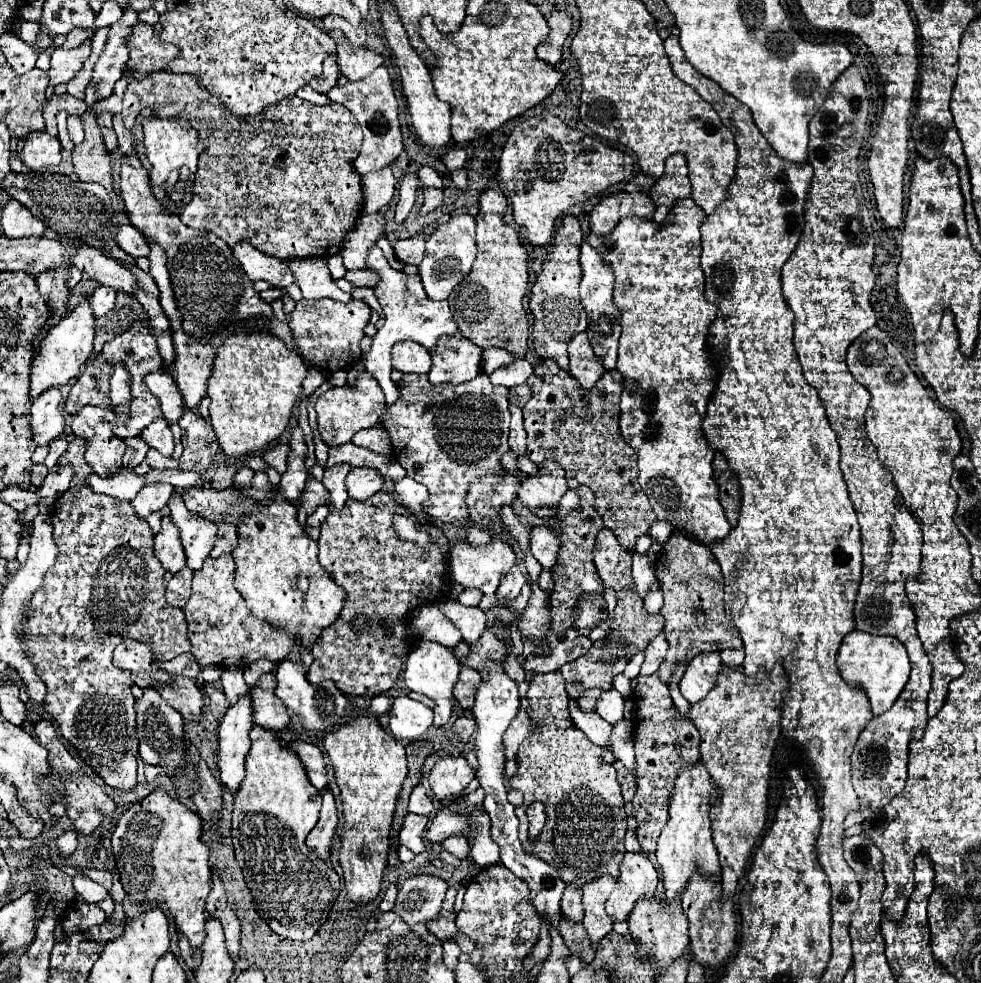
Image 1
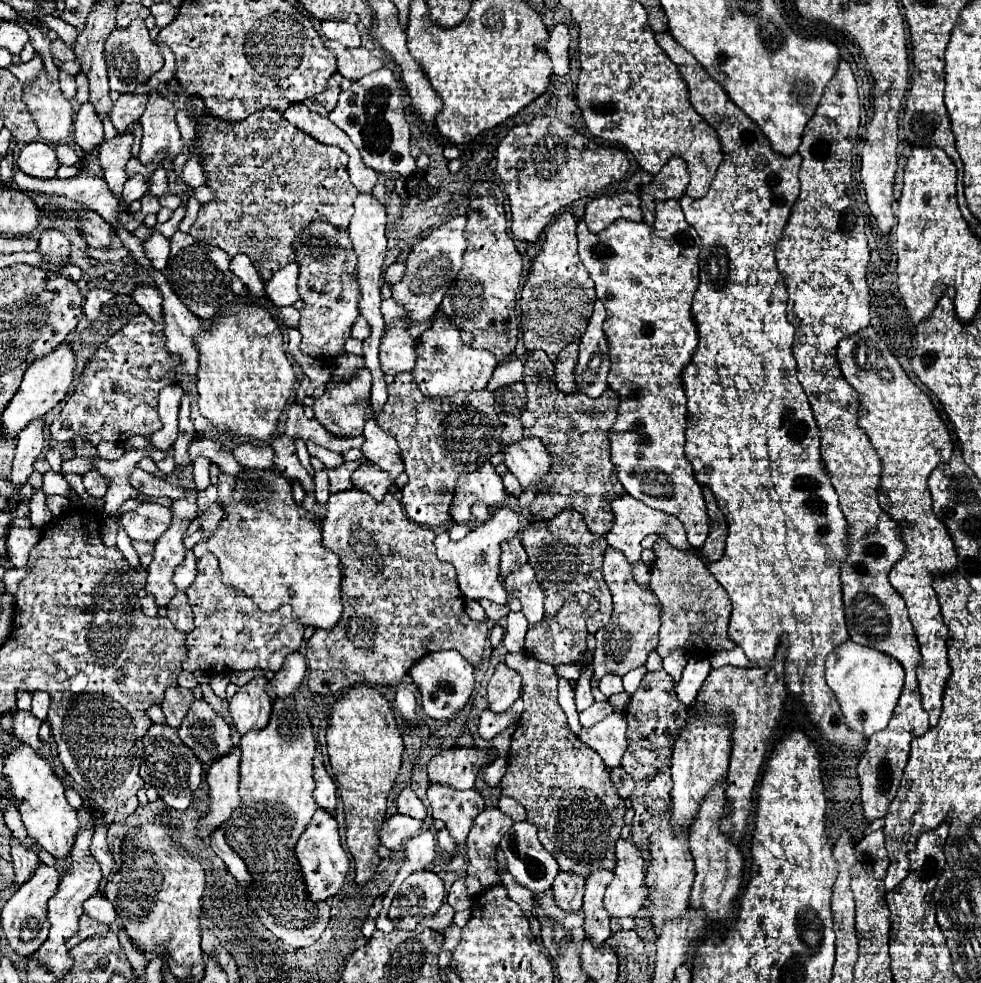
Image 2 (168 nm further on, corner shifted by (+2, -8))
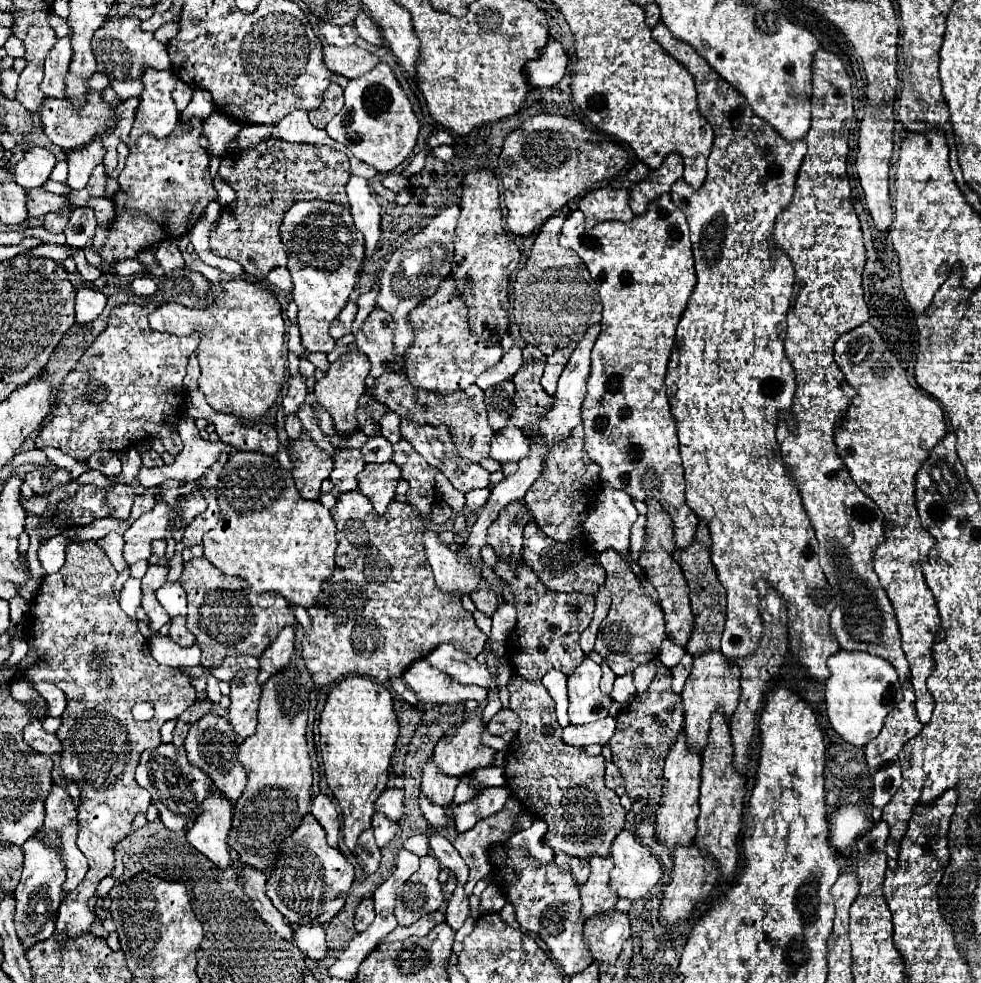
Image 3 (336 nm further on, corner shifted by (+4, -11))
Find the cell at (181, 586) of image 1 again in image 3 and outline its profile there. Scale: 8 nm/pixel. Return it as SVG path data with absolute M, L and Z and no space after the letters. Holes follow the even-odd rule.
M178 617L178 619L172 619L170 621L170 639L182 647L190 647L194 645L194 635L186 629L186 617Z

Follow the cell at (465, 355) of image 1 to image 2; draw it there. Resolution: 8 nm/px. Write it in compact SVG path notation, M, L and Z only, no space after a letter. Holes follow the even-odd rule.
M438 310L432 318L432 326L418 338L416 344L416 366L412 368L412 376L420 388L420 392L424 396L452 396L456 392L474 392L474 390L482 390L494 368L498 366L496 358L492 352L488 350L476 350L472 346L466 346L460 340L460 332L456 328L456 324L452 324L452 320Z

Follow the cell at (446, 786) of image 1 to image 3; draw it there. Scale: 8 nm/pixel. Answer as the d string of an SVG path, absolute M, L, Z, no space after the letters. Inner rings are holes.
M472 715L452 737L442 737L434 749L434 763L450 777L462 777L470 771L494 765L496 751L480 745L484 721Z

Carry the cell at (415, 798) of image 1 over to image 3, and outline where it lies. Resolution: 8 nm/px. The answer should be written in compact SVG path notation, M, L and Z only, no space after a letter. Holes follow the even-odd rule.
M386 789L376 803L376 811L384 813L392 821L400 821L404 813L404 791L402 789Z

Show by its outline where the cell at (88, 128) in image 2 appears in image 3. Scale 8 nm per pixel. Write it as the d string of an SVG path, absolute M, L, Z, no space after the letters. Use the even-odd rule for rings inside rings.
M94 139L94 141L90 141L90 143L84 145L84 147L72 149L72 151L68 153L70 171L68 171L66 183L68 183L72 189L82 189L82 187L88 183L88 177L90 177L90 173L94 171L94 167L102 163L104 153L106 153L106 149L102 147L102 141L100 141L100 139Z

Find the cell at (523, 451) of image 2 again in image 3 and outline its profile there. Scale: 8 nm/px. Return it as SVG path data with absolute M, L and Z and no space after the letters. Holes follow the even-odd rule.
M508 423L508 427L496 433L492 439L490 459L498 463L508 463L508 461L518 463L518 459L524 459L528 453L530 453L528 437L512 423Z

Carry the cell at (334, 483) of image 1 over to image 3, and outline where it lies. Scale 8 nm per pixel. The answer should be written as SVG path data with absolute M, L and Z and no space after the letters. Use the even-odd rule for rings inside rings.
M336 449L332 459L334 459L334 469L330 473L330 481L334 485L334 491L338 493L354 491L358 487L356 475L364 469L360 451L358 449Z

